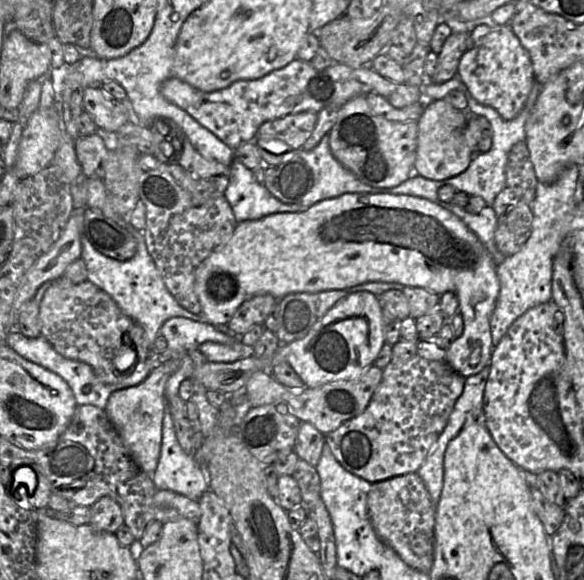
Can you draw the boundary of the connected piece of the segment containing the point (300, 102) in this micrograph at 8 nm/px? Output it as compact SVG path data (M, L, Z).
M297 58L261 78L238 80L226 88L212 92L200 91L175 77L163 81L160 92L165 99L186 111L232 149L241 143L253 141L259 127L267 121L300 112L318 113L328 105L341 108L357 96L376 93L398 109L424 101L422 87L395 83L382 77L369 66L352 68L333 63L325 70L318 71L311 62Z

